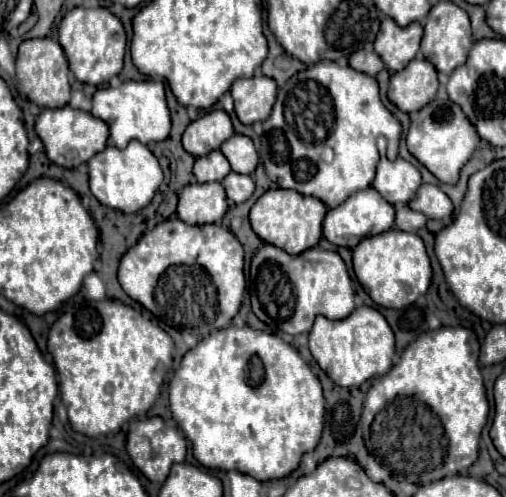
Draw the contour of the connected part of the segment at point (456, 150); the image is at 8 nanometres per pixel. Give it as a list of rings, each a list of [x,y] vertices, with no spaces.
[[[434,99],[426,107],[422,107],[418,113],[412,115],[412,125],[406,135],[408,151],[442,183],[454,185],[458,183],[460,169],[468,163],[472,157],[480,137],[474,131],[474,125],[462,115],[462,109],[456,103],[450,103],[450,99]]]

